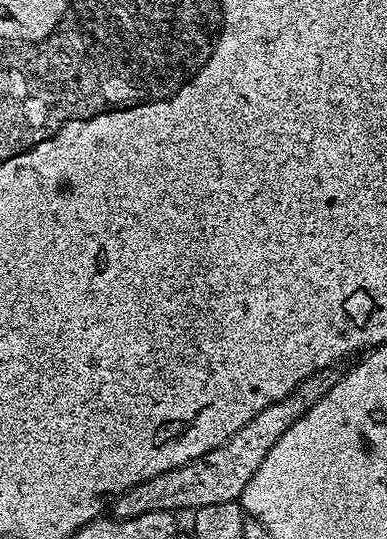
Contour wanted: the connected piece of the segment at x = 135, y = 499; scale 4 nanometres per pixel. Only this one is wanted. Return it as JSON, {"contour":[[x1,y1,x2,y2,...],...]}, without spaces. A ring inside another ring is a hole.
{"contour":[[326,369,311,374,297,390,290,392,290,396,262,408,262,412,258,412,258,416,254,416,250,424,242,424,242,428,238,428,238,432,230,436,230,440,218,444,218,448,206,452,198,460,164,472,162,476,154,476,119,495,110,507,111,517,138,517,142,513,159,510,191,511,210,504,237,501,246,484,250,484,250,476,254,476,254,472,258,472,262,465,262,460,266,460,270,448,278,444,282,432,286,432,286,428,290,428,290,424,297,422,307,410,314,408,314,404,318,404,318,400,322,400,322,396,326,396,328,389,336,383,337,375,332,373,331,369]]}

